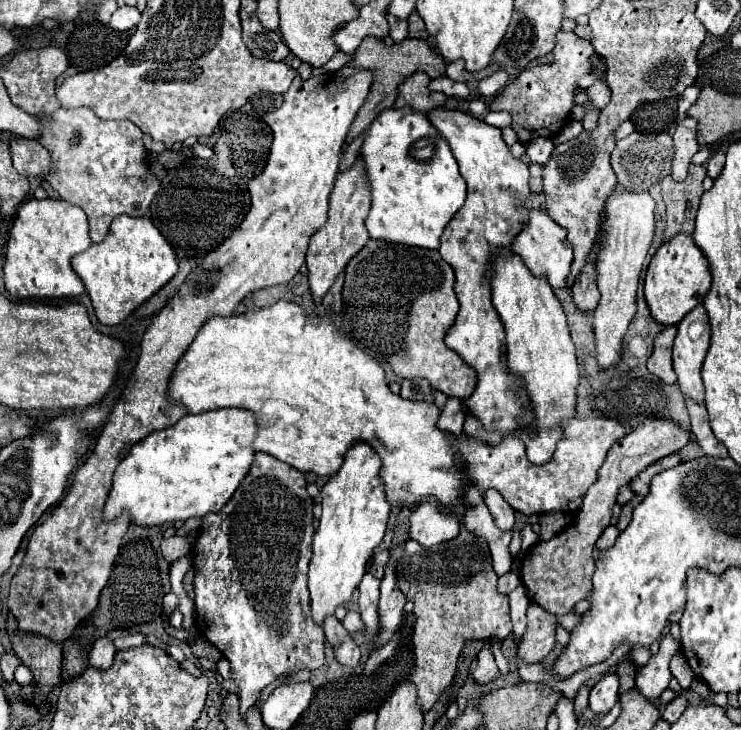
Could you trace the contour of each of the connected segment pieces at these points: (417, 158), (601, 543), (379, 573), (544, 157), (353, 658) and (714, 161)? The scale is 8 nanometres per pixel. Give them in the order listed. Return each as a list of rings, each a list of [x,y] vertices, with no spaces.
[[[392,107],[382,111],[366,133],[362,157],[366,159],[366,173],[370,173],[368,181],[372,187],[372,207],[366,217],[366,229],[370,237],[412,247],[438,249],[444,227],[466,201],[466,183],[458,171],[458,163],[450,151],[450,145],[438,133],[438,129],[432,127],[432,123],[428,121],[428,113],[410,111],[408,107]]]
[[[608,525],[608,527],[604,529],[604,533],[600,535],[600,539],[596,541],[596,547],[598,547],[598,549],[608,549],[610,545],[614,545],[618,533],[620,533],[620,531],[618,531],[614,525]]]
[[[388,549],[376,553],[372,559],[370,559],[370,565],[368,565],[368,571],[376,577],[376,579],[382,579],[384,577],[384,567],[388,563]]]
[[[534,139],[534,143],[526,145],[526,155],[532,163],[544,165],[550,159],[550,153],[554,149],[554,143],[550,139]]]
[[[334,615],[324,621],[324,633],[326,633],[326,641],[334,649],[336,659],[346,667],[356,667],[360,659],[360,649]]]
[[[714,153],[710,159],[708,159],[708,165],[706,165],[706,175],[708,177],[718,177],[720,171],[722,171],[722,165],[724,165],[724,153]]]

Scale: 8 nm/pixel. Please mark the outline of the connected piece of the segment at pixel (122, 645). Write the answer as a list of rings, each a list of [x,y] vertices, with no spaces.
[[[136,633],[136,635],[128,635],[128,637],[120,637],[114,641],[116,649],[132,649],[132,647],[140,647],[146,643],[146,637],[142,633]]]

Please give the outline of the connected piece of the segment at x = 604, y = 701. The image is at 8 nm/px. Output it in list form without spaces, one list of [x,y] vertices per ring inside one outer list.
[[[606,673],[590,691],[590,709],[594,713],[608,713],[620,699],[620,679],[616,673]]]

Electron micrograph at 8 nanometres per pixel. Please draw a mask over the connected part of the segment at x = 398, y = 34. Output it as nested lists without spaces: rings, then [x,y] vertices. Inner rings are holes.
[[[388,15],[388,23],[390,23],[390,37],[394,41],[404,41],[408,37],[408,21]]]

